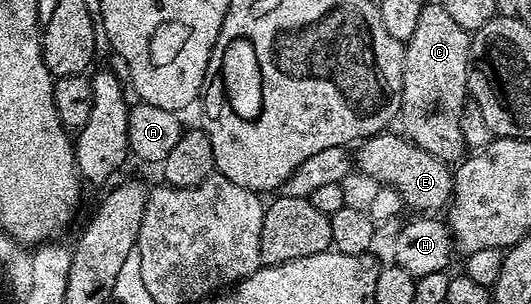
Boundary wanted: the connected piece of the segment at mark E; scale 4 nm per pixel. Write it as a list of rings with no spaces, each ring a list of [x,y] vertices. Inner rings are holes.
[[[392,131],[378,132],[363,140],[355,152],[358,169],[383,186],[393,187],[403,202],[410,208],[422,209],[424,213],[442,210],[451,202],[454,191],[453,170],[438,156],[420,149],[405,136],[396,136]]]

